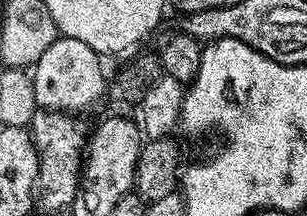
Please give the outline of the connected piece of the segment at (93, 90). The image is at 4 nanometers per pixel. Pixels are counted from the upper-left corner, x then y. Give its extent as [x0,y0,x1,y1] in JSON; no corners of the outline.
[31,37,104,112]

